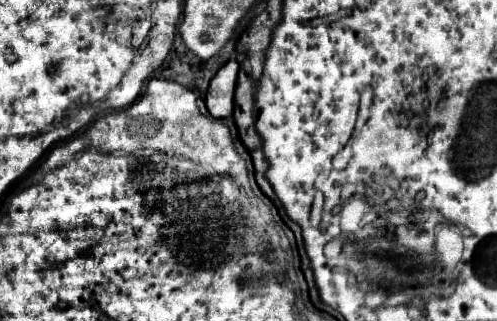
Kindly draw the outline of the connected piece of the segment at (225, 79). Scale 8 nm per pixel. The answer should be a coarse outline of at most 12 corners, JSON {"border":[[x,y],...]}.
{"border":[[227,61],[209,83],[205,105],[215,119],[231,117],[237,61]]}

